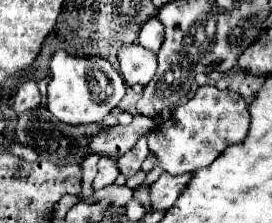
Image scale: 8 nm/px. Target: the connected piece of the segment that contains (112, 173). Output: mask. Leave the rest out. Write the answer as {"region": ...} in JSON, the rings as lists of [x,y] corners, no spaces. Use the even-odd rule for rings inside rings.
{"region":[[[103,156],[101,162],[99,162],[99,172],[97,172],[95,180],[93,180],[93,190],[101,190],[103,186],[113,184],[117,176],[119,176],[119,168],[115,166],[115,162],[109,160],[107,156]]]}

